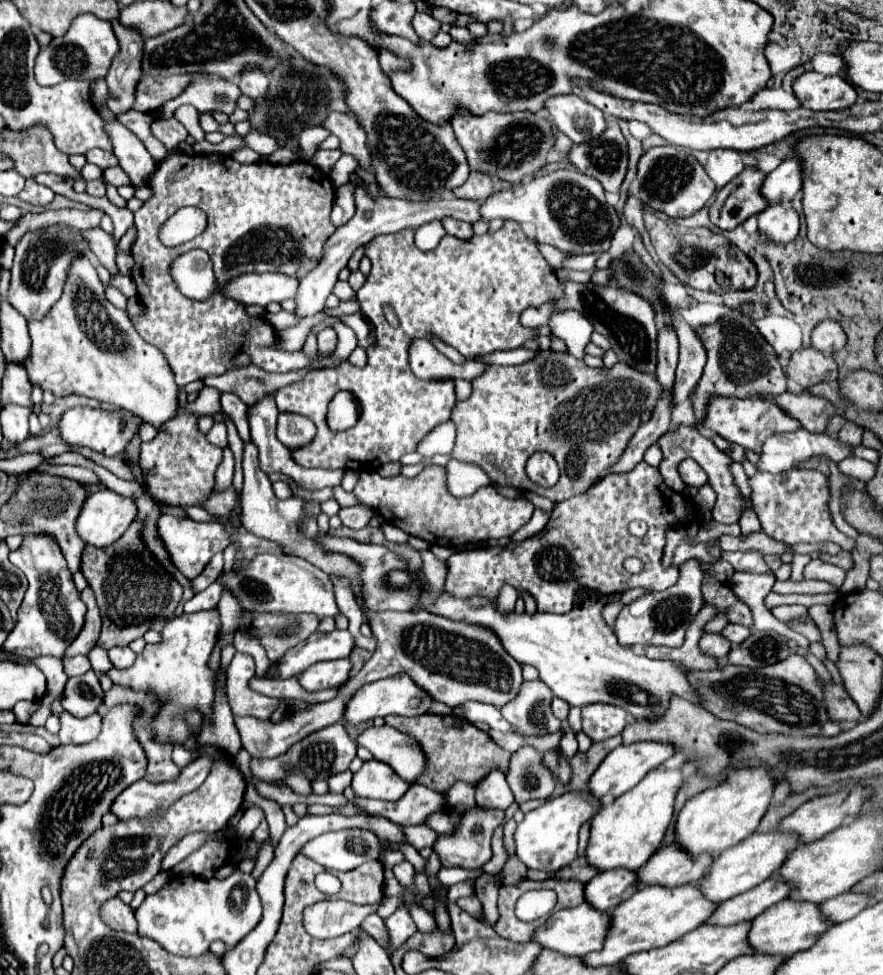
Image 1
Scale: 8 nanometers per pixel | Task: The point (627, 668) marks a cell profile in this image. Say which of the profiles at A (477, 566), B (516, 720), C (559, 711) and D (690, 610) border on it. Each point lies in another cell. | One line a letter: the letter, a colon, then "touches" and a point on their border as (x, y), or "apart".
A: touches (469, 596)
B: touches (547, 686)
C: touches (562, 699)
D: touches (618, 641)

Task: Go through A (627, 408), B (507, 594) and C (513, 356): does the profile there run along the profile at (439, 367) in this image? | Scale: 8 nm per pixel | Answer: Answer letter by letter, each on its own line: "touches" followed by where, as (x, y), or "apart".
A: touches (479, 374)
B: apart
C: touches (480, 361)

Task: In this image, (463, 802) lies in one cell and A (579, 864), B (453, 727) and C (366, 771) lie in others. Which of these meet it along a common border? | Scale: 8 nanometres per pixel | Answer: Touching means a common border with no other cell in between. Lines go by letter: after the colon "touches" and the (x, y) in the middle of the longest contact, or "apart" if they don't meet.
A: apart
B: touches (461, 781)
C: apart

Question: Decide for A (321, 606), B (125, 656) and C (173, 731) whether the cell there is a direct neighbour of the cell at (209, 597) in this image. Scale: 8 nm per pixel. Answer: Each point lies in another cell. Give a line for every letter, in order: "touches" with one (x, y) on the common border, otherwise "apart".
A: touches (221, 583)
B: apart
C: touches (199, 610)

